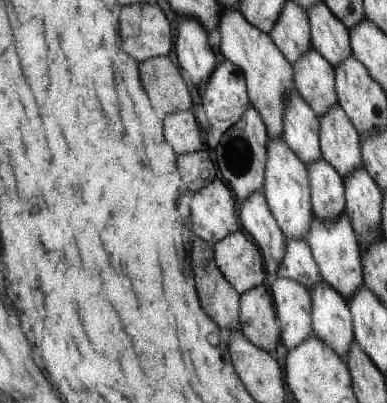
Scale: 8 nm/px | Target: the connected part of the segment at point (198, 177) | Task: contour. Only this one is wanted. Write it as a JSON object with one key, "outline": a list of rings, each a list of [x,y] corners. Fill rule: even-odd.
{"outline":[[[206,148],[182,154],[176,158],[176,164],[180,166],[180,174],[184,174],[184,182],[188,182],[194,191],[216,178],[216,168],[208,158]]]}

